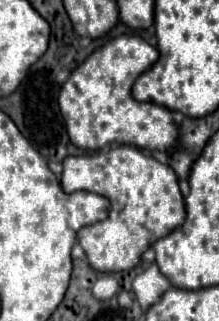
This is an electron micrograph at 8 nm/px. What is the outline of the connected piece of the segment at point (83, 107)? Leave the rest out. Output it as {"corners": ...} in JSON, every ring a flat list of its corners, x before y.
{"corners":[[123,34,123,36,117,36,109,42,105,42,101,48,93,50,91,56,87,56,85,62,79,64,71,72,71,76,61,86,61,92,59,92,59,110,65,118,67,134,75,146,85,148,85,150,101,150,101,148,107,148,117,142,117,144,133,144,133,146,147,148,147,150,169,150,177,144,177,126,171,118,171,112,157,104,137,102,131,96,131,86,133,86,135,78,141,72,149,70,149,66,157,60,157,56,159,56,157,48,153,48,143,38]]}

